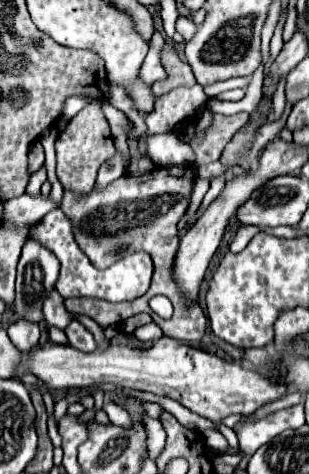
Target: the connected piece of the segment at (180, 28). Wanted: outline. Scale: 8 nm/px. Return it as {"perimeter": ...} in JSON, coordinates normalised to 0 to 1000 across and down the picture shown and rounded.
{"perimeter":[[[576,36],[576,44],[570,44],[570,65],[595,78],[595,86],[608,91],[621,78],[628,78],[628,65],[634,65],[634,53],[615,44],[615,40],[602,40],[602,36]]]}

